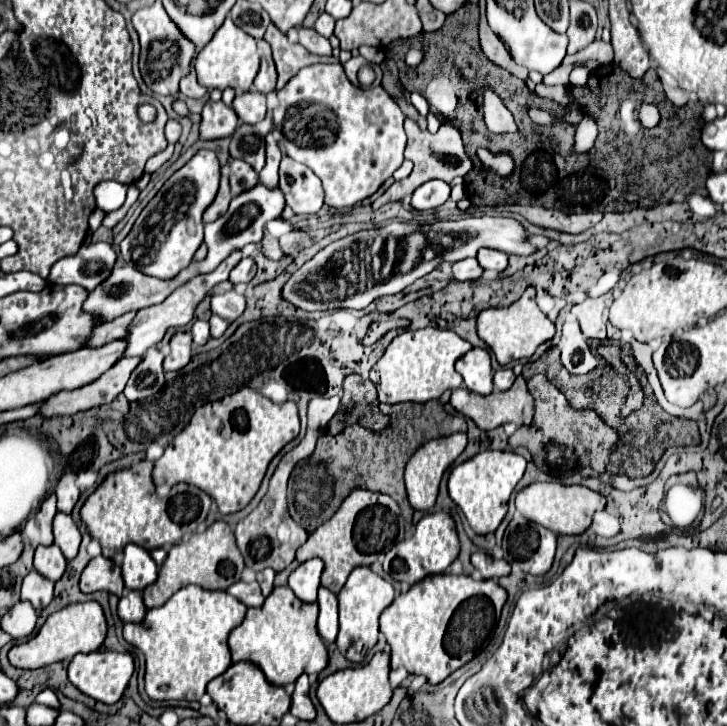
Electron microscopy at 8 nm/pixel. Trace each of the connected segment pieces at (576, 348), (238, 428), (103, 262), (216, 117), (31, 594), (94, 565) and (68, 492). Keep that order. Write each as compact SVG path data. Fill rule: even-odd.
M566 321L564 323L558 349L560 349L562 365L572 375L586 375L598 365L598 359L590 353L588 341L584 339L576 321Z
M244 387L238 393L196 409L190 423L154 463L152 479L156 485L194 485L218 503L220 513L236 513L250 503L264 479L268 463L298 431L300 419L294 401L276 405L258 391Z
M82 243L78 253L66 255L52 265L48 277L56 285L80 285L94 291L112 273L116 261L116 251L110 243Z
M208 101L202 109L202 121L198 127L198 139L210 141L210 139L222 139L230 137L234 129L238 127L238 119L234 117L234 111L224 105L222 101Z
M32 569L22 581L22 599L30 601L36 611L46 607L54 597L54 583Z
M102 555L90 559L90 563L84 567L80 575L80 591L82 593L108 591L120 597L124 593L120 567Z
M64 473L56 485L58 511L70 513L78 501L78 495L80 495L80 491L76 487L76 473Z

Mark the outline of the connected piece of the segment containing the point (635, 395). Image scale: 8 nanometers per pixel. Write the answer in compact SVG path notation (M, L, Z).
M630 375L630 391L628 391L628 397L624 401L624 407L622 407L622 413L632 413L634 409L638 409L644 401L644 393L640 389L640 383L634 375Z

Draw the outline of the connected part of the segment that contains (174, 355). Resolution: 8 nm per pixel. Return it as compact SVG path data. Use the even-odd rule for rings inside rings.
M176 333L170 339L170 355L164 359L164 371L178 371L182 369L192 357L192 335L190 333Z

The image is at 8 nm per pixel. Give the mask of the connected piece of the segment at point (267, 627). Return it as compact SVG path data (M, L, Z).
M274 587L264 605L258 609L248 609L244 621L230 631L228 647L232 653L232 663L250 661L262 669L272 685L280 687L294 683L302 673L320 673L328 665L328 651L318 637L316 619L316 603L300 601L288 587Z

